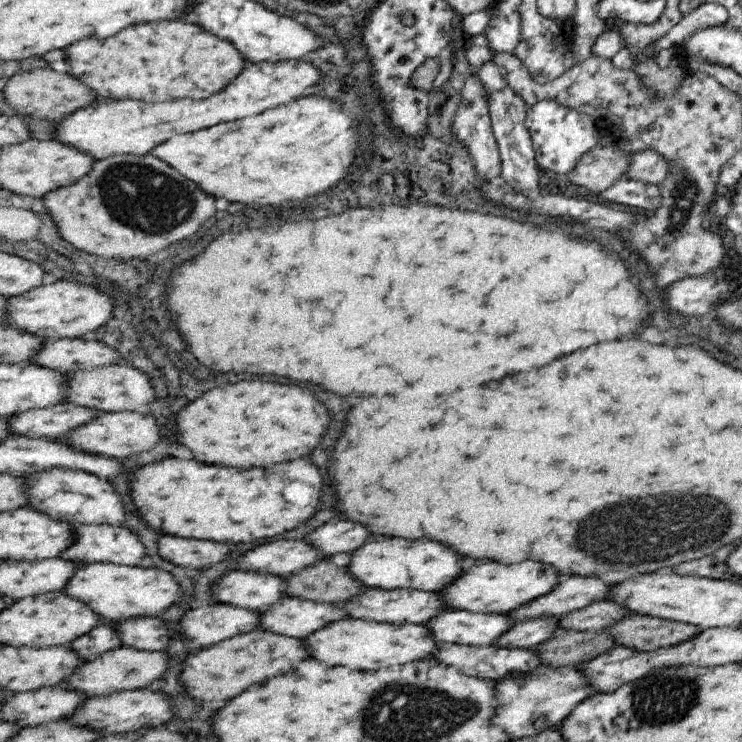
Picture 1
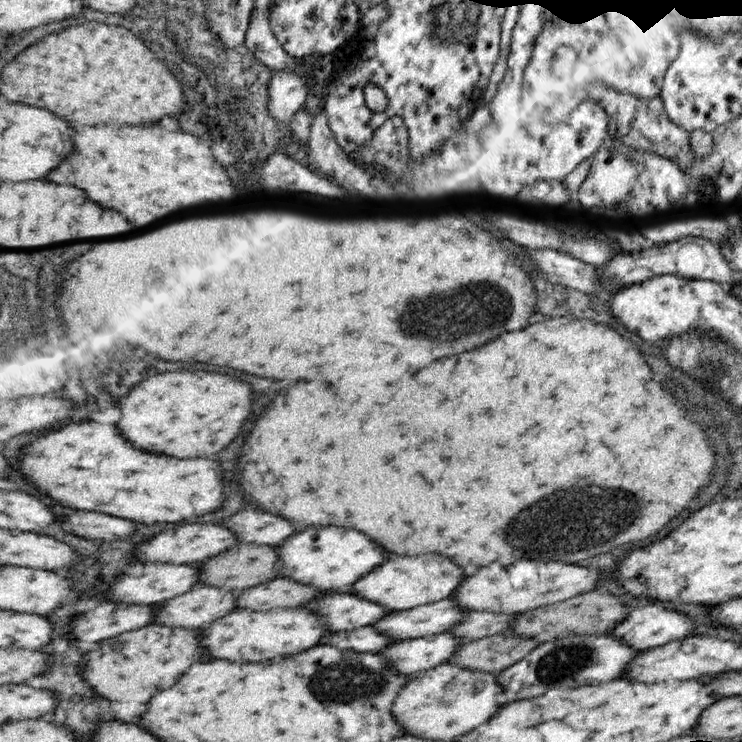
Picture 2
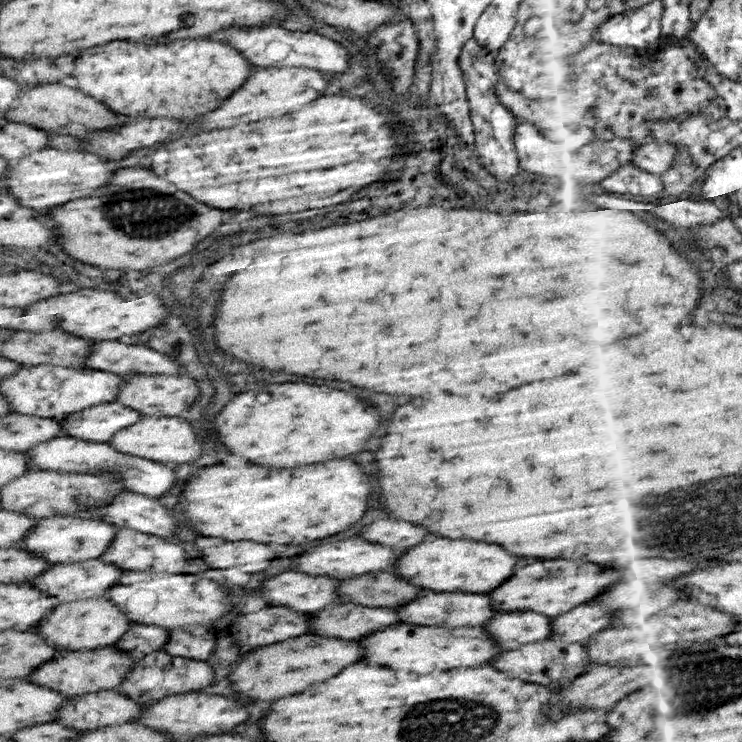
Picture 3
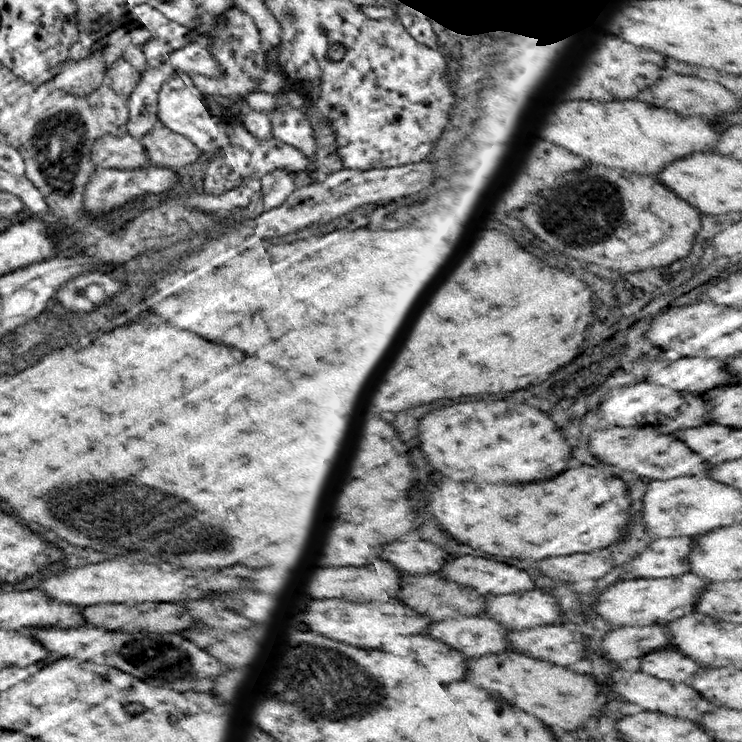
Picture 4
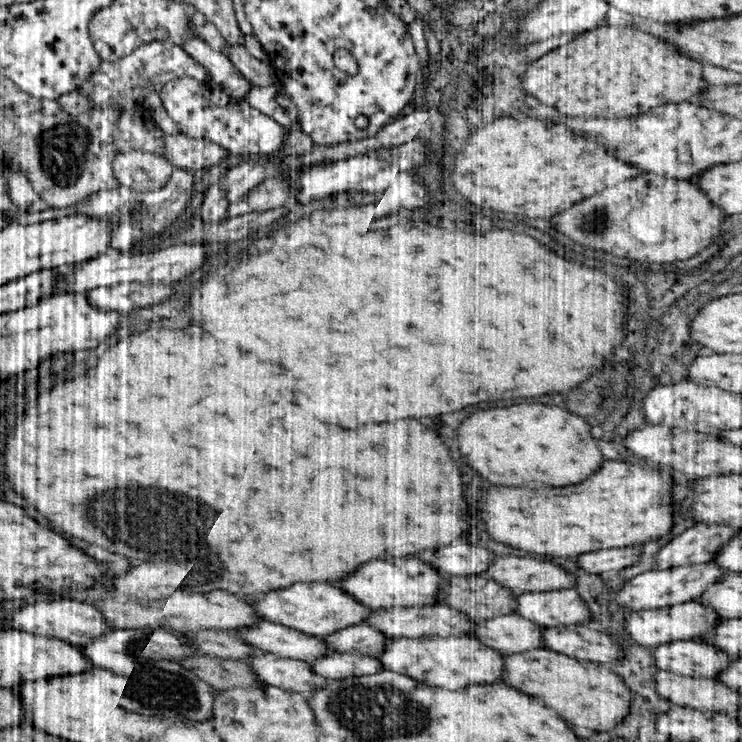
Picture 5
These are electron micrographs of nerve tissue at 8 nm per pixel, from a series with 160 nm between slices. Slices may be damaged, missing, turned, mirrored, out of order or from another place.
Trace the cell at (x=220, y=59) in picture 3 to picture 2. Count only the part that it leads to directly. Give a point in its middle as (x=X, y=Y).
(x=93, y=74)

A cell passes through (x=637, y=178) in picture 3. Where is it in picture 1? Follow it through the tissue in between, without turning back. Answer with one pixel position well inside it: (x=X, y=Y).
(x=634, y=195)

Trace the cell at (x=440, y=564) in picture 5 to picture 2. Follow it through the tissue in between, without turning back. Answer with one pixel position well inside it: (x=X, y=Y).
(x=255, y=527)

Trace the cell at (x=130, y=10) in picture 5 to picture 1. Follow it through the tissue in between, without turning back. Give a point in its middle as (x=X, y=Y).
(x=619, y=7)

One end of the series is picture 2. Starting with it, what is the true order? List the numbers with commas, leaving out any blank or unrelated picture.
2, 5, 4, 1, 3

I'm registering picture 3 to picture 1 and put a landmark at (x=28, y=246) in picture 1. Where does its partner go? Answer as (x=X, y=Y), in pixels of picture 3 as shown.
(x=13, y=257)

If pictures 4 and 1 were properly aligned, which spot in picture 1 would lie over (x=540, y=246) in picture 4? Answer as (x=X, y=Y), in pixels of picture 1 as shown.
(x=183, y=233)

